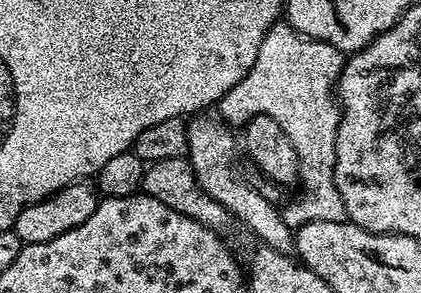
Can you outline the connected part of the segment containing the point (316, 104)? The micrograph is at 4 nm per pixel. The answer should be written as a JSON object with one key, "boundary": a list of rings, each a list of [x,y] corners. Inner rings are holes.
{"boundary":[[[276,23],[264,35],[264,43],[260,43],[260,55],[256,55],[256,63],[252,63],[252,71],[236,83],[219,99],[216,113],[226,125],[230,127],[245,127],[256,115],[268,115],[270,119],[276,119],[292,142],[292,147],[298,149],[298,162],[300,171],[298,179],[301,188],[306,188],[306,194],[295,205],[290,205],[281,210],[284,223],[293,231],[297,231],[304,223],[313,221],[327,221],[336,223],[347,220],[344,199],[340,199],[340,191],[334,182],[334,167],[336,165],[336,135],[338,124],[342,121],[340,102],[336,96],[338,77],[342,73],[344,55],[332,43],[317,41],[311,37],[305,37],[293,27],[285,23]]]}

